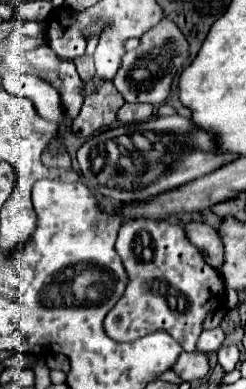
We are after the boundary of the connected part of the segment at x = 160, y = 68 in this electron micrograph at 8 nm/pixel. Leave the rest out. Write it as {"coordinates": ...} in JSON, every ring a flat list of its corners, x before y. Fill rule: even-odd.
{"coordinates":[[164,18,158,22,158,26,154,26,142,36,142,44,136,50,124,54,122,66,112,82,126,102,160,104,168,98,170,84,184,66,186,58,188,58,188,42,184,34,176,28,174,22]]}

